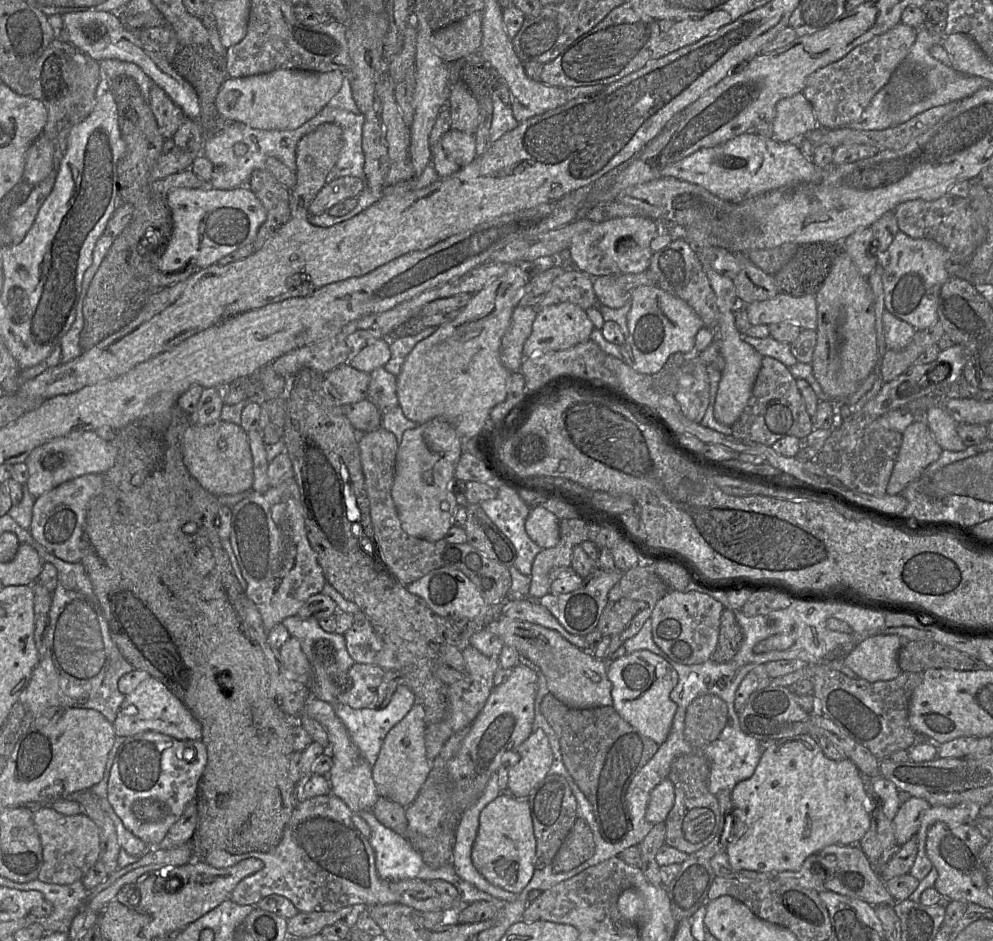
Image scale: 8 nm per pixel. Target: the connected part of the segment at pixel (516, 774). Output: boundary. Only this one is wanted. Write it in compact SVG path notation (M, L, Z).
M542 729L532 731L516 751L520 760L508 771L507 791L516 798L526 799L534 787L549 774L553 753Z

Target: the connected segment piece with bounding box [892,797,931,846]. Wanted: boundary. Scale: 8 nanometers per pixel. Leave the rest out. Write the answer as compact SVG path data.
M911 797L901 804L896 816L892 820L898 846L905 844L911 837L916 835L921 820L930 807L929 802L917 797Z

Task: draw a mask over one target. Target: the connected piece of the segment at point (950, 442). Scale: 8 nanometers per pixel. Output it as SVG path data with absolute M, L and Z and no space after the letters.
M932 406L927 410L926 423L943 450L962 451L966 449L967 446L957 432L958 423L941 407Z

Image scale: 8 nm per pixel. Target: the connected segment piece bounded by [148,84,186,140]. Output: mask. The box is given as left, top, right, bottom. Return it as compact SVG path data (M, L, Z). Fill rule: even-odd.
M156 84L150 89L148 101L160 133L165 140L173 138L186 118L183 111L173 102L165 91Z

